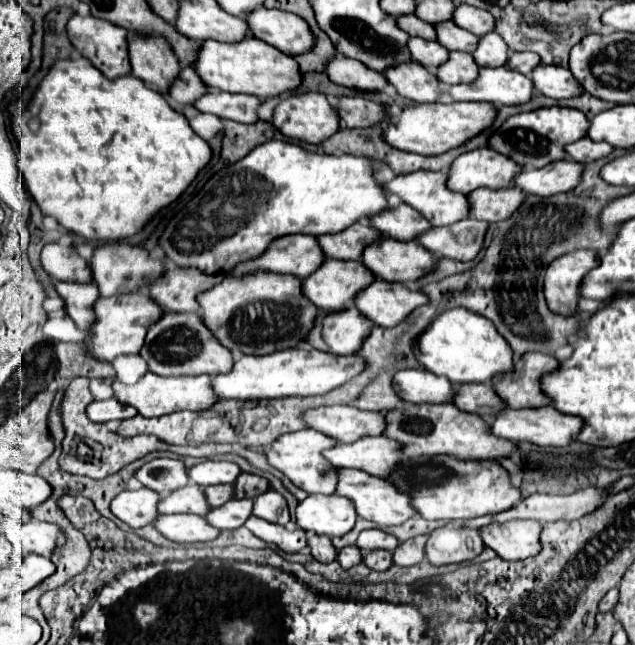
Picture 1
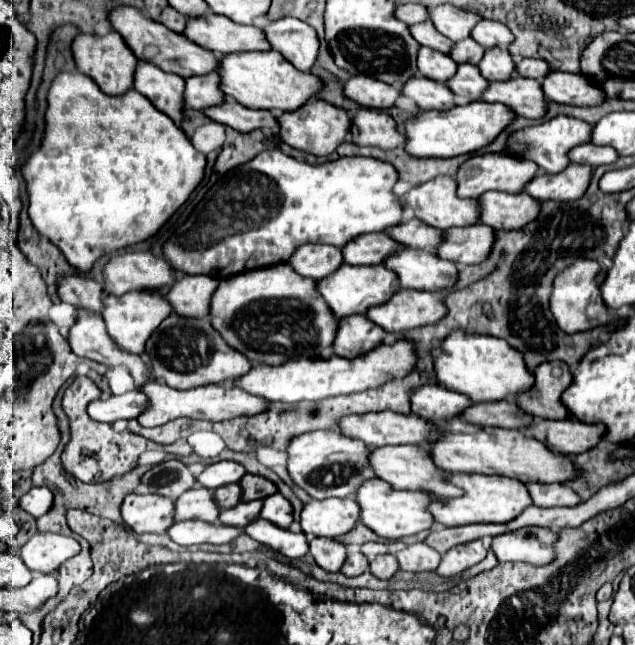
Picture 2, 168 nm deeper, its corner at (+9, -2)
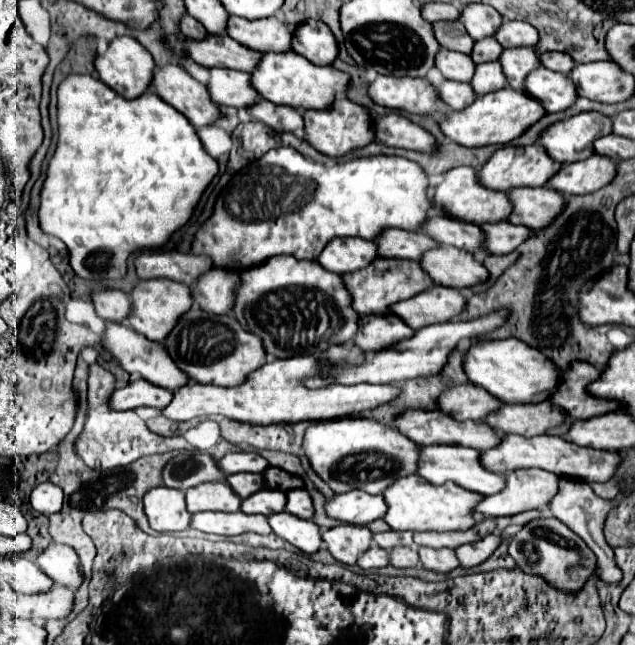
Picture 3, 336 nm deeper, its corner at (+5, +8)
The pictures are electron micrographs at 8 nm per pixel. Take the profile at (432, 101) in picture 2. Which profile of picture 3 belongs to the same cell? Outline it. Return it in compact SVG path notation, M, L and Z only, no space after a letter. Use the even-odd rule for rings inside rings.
M445 81L443 85L437 87L439 97L455 111L465 109L467 105L471 105L471 101L475 99L475 91L471 89L469 83L457 83L457 81Z

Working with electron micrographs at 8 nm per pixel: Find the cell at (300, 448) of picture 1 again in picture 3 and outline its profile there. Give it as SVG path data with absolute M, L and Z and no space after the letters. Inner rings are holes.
M341 417L331 421L315 421L303 441L303 453L309 457L317 475L329 483L335 493L353 489L379 495L387 485L399 477L415 475L415 461L419 461L419 447L403 437L399 429L391 429L371 417Z

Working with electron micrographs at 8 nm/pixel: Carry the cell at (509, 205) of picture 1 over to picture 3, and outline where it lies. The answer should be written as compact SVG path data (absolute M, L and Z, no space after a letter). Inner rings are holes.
M517 187L509 189L509 197L515 207L509 221L535 231L545 229L551 217L559 217L559 209L567 205L567 199L551 187Z

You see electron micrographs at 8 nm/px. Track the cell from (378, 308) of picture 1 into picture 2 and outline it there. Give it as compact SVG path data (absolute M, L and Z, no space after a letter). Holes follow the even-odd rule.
M399 289L387 303L371 307L365 315L389 333L399 333L419 325L437 323L447 313L441 299L427 291Z

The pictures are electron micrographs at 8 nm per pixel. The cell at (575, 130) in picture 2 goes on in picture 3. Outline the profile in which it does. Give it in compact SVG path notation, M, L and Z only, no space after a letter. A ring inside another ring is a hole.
M579 113L547 127L539 137L539 145L547 149L551 159L573 163L591 157L593 141L609 135L611 131L611 119L603 113Z

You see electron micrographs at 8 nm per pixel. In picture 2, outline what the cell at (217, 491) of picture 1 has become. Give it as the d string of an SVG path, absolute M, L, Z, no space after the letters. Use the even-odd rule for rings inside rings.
M229 483L229 485L223 485L223 487L215 489L213 495L215 495L215 501L217 501L219 509L227 509L227 507L233 507L235 503L239 503L241 487L237 483Z

